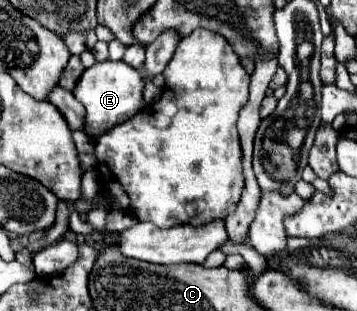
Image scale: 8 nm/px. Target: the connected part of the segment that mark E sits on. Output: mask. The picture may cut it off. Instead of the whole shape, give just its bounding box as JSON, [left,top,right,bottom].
[72,42,144,140]

